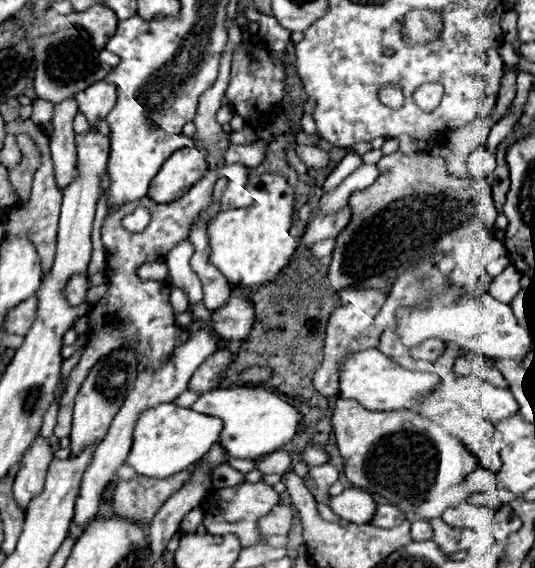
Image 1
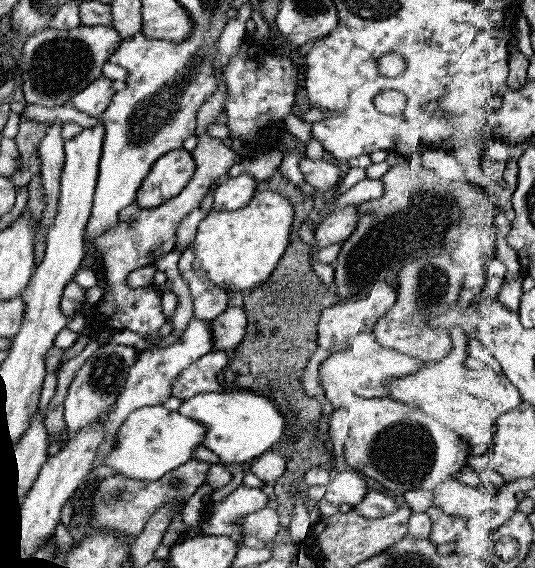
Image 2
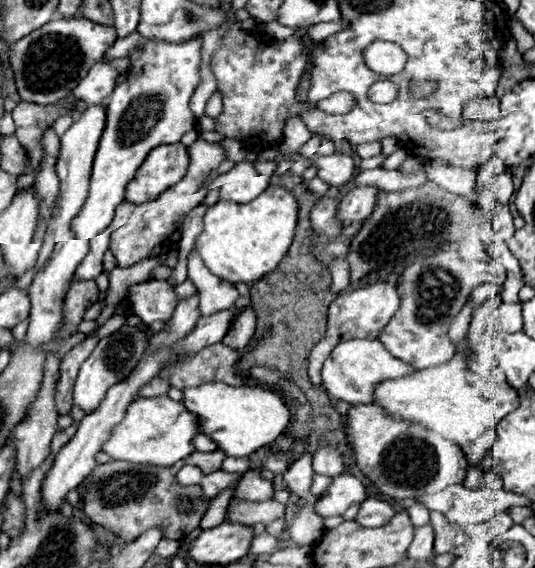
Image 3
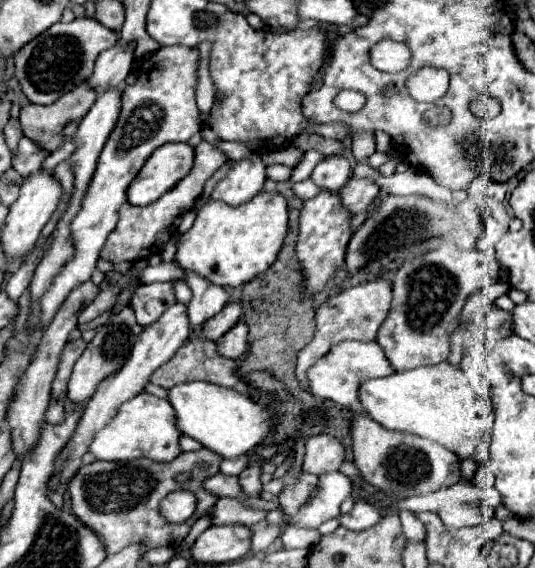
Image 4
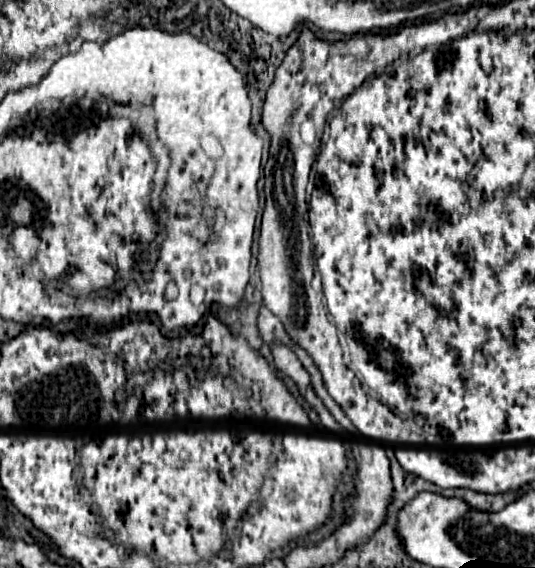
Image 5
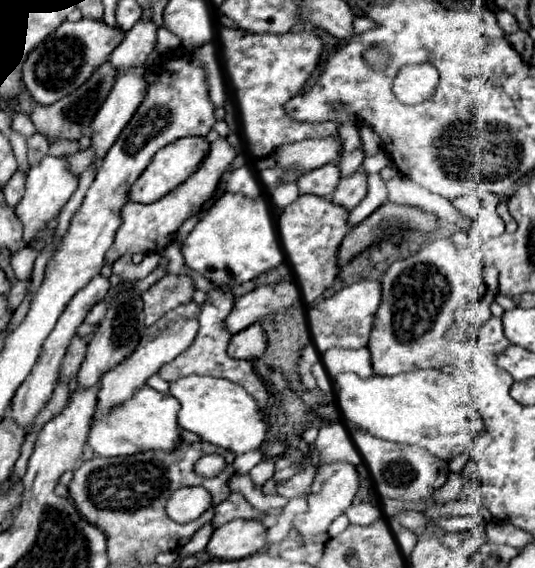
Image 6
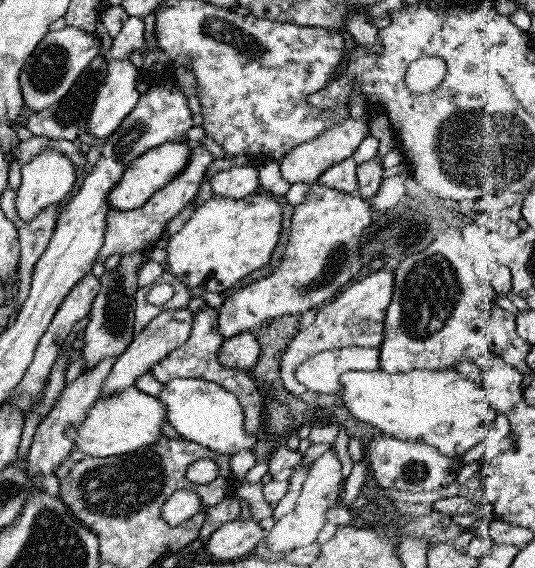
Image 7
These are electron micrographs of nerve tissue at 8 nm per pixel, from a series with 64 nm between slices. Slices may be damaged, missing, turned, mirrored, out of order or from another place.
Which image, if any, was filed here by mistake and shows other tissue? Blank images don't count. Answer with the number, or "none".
5

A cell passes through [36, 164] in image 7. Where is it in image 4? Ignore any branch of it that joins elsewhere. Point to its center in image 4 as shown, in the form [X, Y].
[40, 195]

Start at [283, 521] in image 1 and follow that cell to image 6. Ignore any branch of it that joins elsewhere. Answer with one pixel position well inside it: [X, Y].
[236, 507]

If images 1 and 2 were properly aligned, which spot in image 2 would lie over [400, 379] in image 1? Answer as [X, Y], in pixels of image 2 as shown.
[398, 365]

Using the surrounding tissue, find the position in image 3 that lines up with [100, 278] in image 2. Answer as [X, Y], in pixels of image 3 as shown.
[110, 269]

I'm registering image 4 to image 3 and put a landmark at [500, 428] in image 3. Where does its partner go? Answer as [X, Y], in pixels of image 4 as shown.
[493, 429]

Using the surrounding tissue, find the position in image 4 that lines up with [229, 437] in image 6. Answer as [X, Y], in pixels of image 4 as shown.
[220, 440]

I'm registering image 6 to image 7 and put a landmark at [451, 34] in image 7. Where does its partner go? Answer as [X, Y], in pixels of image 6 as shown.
[442, 37]

